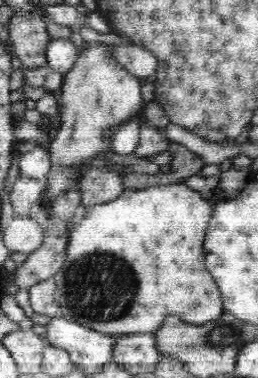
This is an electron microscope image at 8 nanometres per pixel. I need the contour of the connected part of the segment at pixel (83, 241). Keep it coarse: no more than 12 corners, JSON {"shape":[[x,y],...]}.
{"shape":[[124,189],[72,228],[61,318],[147,334],[223,300],[211,200]]}

